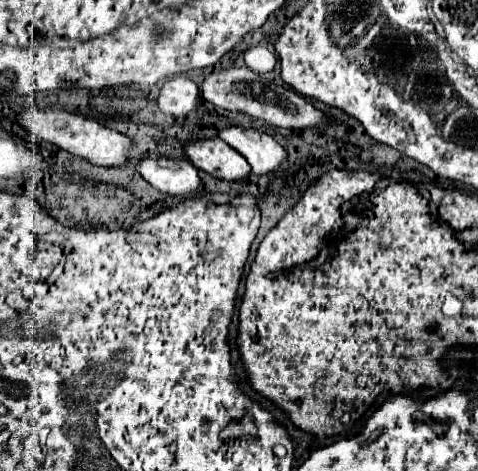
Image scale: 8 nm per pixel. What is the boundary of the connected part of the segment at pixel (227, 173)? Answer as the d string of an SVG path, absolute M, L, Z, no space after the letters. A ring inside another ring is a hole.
M221 138L187 142L185 152L195 168L205 170L219 180L233 182L251 176L247 160L235 148L227 146L227 142L223 142Z

